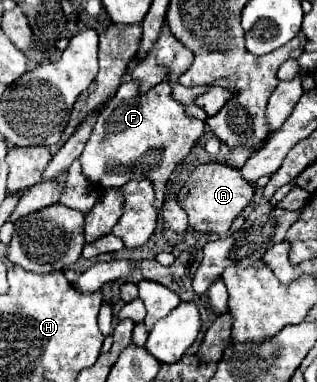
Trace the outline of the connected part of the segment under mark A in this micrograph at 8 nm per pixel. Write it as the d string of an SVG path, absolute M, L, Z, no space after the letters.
M211 162L197 166L177 194L177 202L189 216L189 226L207 234L225 234L239 212L253 200L253 184L245 182L237 168Z

